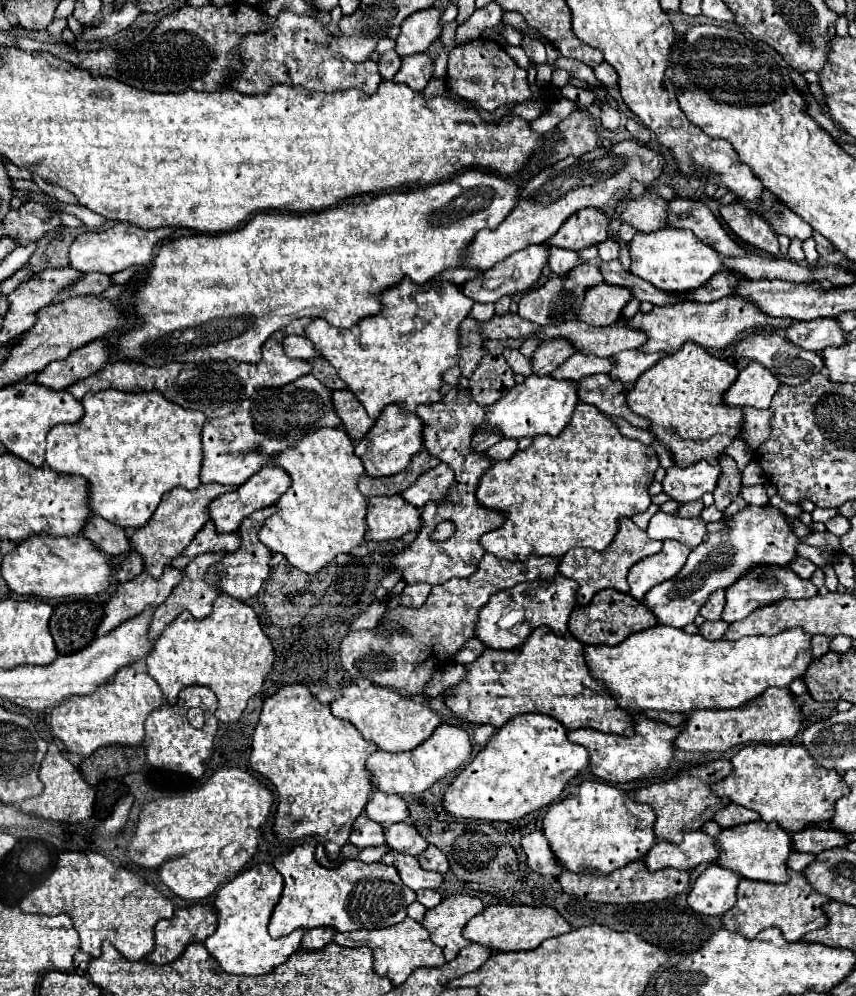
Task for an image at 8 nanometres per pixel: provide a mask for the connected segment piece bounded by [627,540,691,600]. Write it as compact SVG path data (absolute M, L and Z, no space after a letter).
M665 540L663 550L653 554L651 558L643 558L629 570L629 586L631 596L641 600L653 586L673 578L685 564L691 548L683 546L677 540Z

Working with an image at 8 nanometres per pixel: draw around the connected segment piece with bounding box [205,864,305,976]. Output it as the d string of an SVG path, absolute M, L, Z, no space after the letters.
M257 864L249 870L235 876L227 882L215 898L215 910L219 914L219 926L213 936L205 940L211 956L221 964L225 972L257 976L273 972L275 966L281 966L289 960L289 956L301 946L301 938L305 930L295 930L287 938L271 938L267 932L271 912L279 902L283 890L283 876L273 868L273 864Z

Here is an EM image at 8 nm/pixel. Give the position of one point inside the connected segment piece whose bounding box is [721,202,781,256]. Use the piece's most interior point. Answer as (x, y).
(749, 227)

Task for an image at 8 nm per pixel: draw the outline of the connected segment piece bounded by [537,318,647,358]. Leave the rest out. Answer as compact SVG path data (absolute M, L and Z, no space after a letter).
M619 318L619 322L611 326L587 326L585 322L563 322L559 326L545 326L539 334L539 340L549 338L567 338L571 340L577 350L583 354L593 354L599 358L611 358L621 350L641 348L647 342L647 334L629 326L627 318Z

